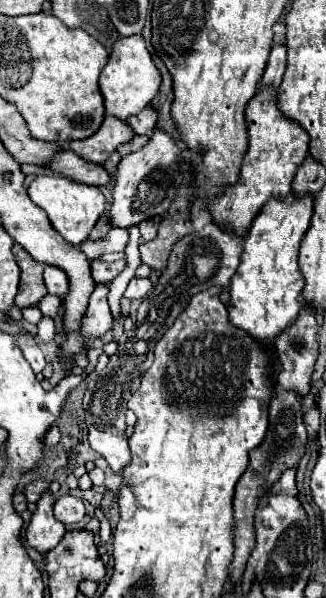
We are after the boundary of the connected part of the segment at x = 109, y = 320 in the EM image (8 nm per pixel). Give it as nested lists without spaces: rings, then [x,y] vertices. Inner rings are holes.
[[[99,283],[89,297],[89,309],[83,321],[83,333],[87,337],[103,337],[113,327],[113,317],[107,305],[109,283]]]

